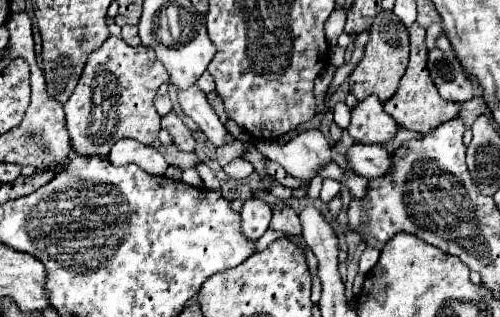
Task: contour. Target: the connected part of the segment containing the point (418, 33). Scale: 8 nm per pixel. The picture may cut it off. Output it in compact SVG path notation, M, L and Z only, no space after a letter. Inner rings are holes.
M413 23L409 27L409 37L411 37L411 57L409 57L409 67L401 79L399 91L385 103L385 111L405 129L417 131L421 135L431 133L433 129L437 129L441 123L455 119L459 115L459 105L457 103L449 103L445 99L439 97L437 87L431 81L431 75L425 67L425 59L427 59L427 47L425 47L425 29L419 23Z

